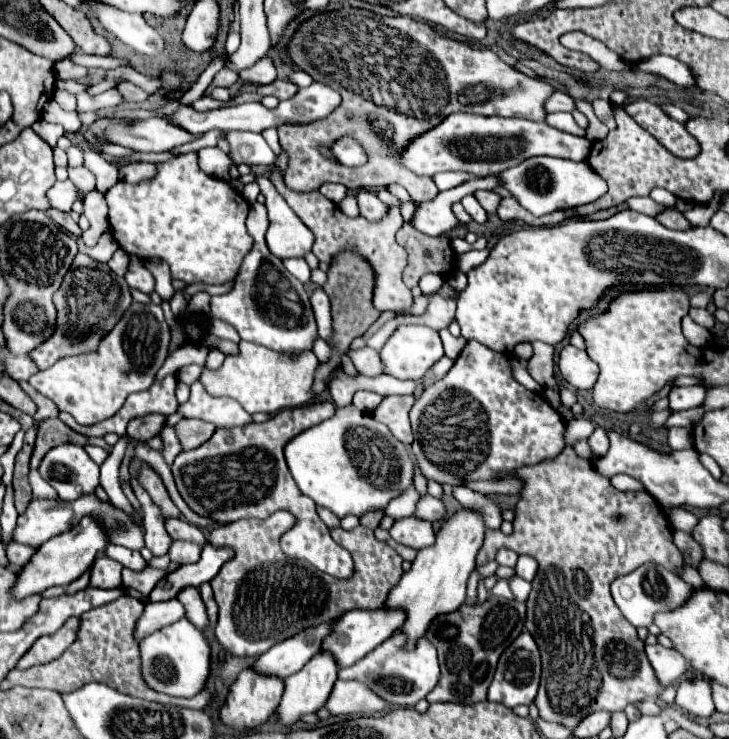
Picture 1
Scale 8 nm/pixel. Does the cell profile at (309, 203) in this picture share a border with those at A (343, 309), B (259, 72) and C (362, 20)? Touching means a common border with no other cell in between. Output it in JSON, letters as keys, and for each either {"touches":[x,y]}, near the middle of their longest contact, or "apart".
{"A":{"touches":[370,268]},"B":"apart","C":{"touches":[296,191]}}

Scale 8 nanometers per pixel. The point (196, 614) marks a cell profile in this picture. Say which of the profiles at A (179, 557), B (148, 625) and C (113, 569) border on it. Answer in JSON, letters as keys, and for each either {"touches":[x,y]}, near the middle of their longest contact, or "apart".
{"A":"apart","B":{"touches":[182,604]},"C":"apart"}

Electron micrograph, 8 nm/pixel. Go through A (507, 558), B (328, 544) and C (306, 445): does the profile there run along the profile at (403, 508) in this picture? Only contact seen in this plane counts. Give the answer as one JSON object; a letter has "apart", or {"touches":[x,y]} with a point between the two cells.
{"A":"apart","B":"apart","C":{"touches":[397,496]}}

